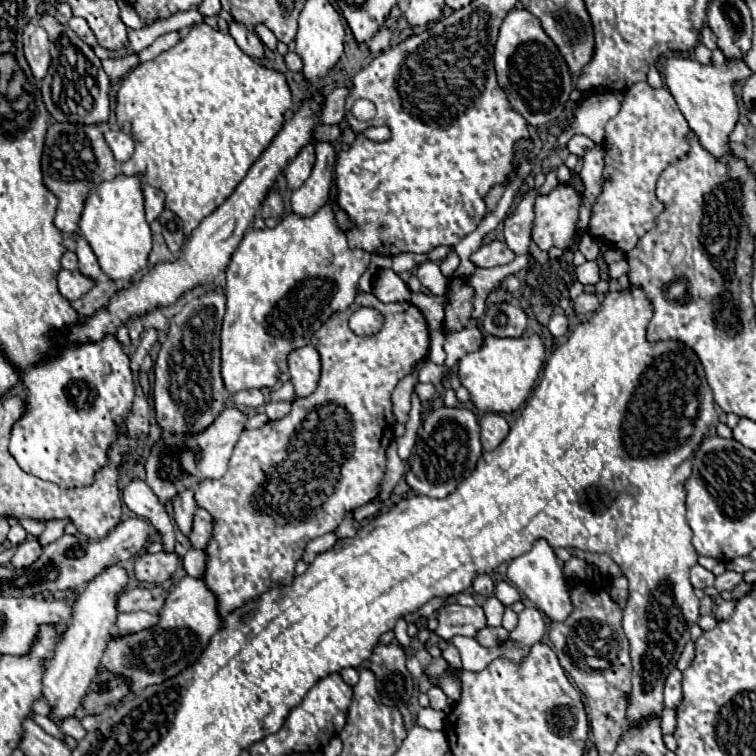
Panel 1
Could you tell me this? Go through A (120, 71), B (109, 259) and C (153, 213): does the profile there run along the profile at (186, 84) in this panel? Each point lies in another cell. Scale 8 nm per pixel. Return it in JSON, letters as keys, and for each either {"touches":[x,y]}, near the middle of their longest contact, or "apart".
{"A":{"touches":[128,72]},"B":{"touches":[134,173]},"C":{"touches":[158,189]}}

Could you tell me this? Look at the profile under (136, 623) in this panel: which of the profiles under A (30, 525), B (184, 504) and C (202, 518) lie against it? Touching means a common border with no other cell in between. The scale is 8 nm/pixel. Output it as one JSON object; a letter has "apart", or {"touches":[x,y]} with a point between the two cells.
{"A":"apart","B":"apart","C":"apart"}

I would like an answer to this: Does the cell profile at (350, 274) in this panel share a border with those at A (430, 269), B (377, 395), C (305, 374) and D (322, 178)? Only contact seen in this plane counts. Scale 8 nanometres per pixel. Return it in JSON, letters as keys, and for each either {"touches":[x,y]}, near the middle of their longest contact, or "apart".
{"A":"apart","B":{"touches":[332,316]},"C":{"touches":[291,353]},"D":{"touches":[315,211]}}

